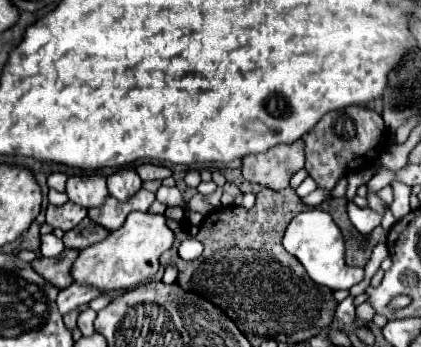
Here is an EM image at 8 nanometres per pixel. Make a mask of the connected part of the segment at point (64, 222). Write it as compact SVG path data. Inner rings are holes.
M66 202L62 206L48 206L46 210L46 222L54 228L60 228L64 232L68 232L70 228L74 228L84 216L88 214L88 210L84 206L78 206L74 202Z

